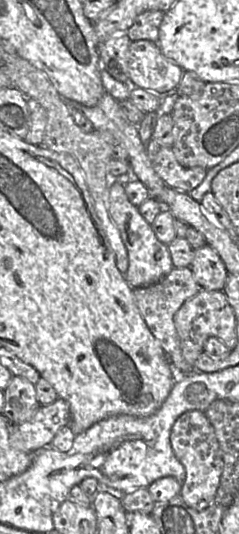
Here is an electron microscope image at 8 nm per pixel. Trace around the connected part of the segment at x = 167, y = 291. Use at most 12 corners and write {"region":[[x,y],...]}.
{"region":[[190,267],[133,288],[135,303],[172,367],[183,358],[174,324],[200,290]]}

